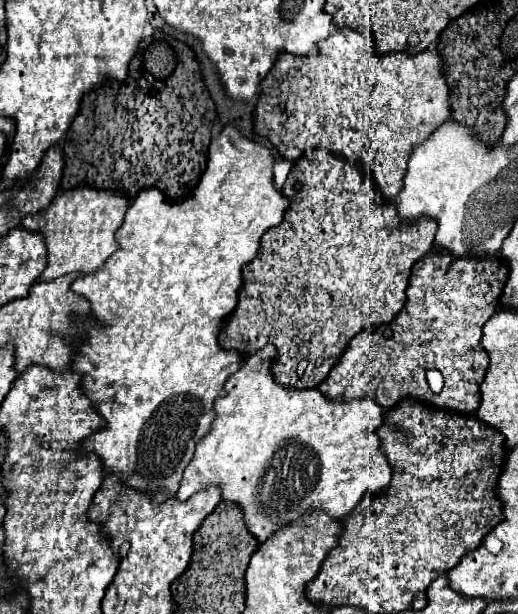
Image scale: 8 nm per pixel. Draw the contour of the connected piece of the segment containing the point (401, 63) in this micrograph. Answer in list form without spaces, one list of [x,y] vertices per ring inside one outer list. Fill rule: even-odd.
[[[338,28],[336,34],[318,44],[318,54],[294,56],[290,52],[280,52],[260,86],[262,94],[254,112],[256,132],[266,136],[280,154],[286,154],[286,160],[300,158],[308,148],[336,150],[340,156],[362,162],[376,180],[378,192],[386,200],[394,200],[400,192],[414,146],[424,142],[452,112],[450,90],[446,84],[440,52],[436,48],[426,48],[418,54],[378,54],[372,32],[360,28]]]

